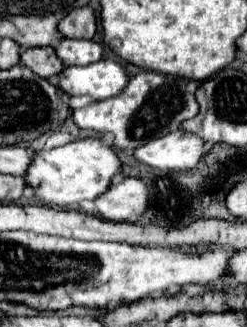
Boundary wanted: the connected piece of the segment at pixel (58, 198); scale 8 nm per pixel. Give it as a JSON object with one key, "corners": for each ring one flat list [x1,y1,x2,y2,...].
{"corners":[[76,139,50,151,36,151,30,167,24,173,24,179,44,205,70,209,84,199,94,201,98,195,102,195,118,169,120,159,112,147,106,147,100,139]]}

